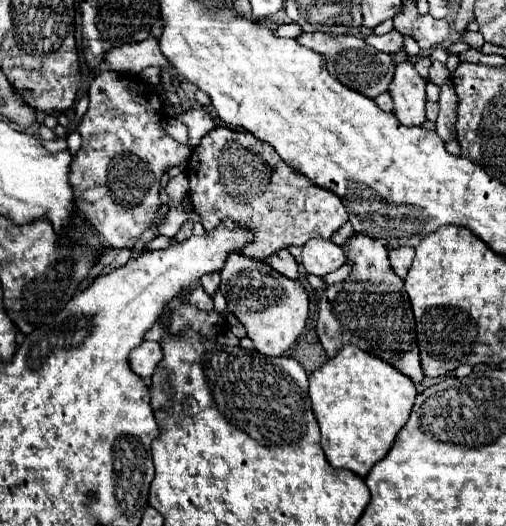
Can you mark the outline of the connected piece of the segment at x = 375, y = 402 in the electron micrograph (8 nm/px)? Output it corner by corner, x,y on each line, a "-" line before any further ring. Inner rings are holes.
345,345
321,369
309,375
309,397
321,427
321,447
337,469
349,469
365,477
393,445
395,435
409,419
417,389
409,377
397,373
385,361

